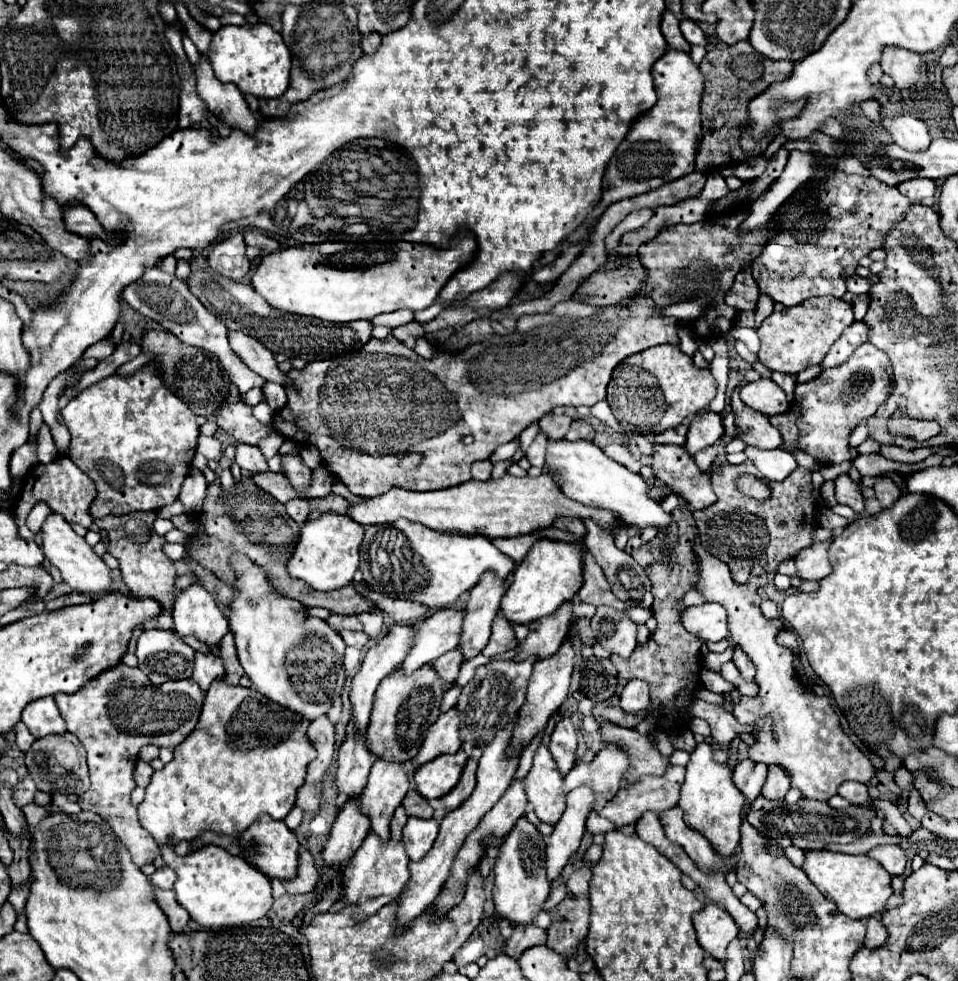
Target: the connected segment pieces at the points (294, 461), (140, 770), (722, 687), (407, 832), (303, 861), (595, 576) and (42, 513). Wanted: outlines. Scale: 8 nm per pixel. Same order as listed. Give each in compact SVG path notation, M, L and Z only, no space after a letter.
M285 455L285 457L281 457L281 467L283 467L287 479L291 481L291 485L299 493L303 493L309 487L309 483L311 483L311 469L301 461L299 455Z
M139 761L139 763L137 763L137 767L135 767L135 773L133 773L135 783L137 783L139 787L147 787L147 785L149 785L149 779L151 779L151 773L153 773L151 765L149 765L149 763Z
M701 671L701 675L703 675L705 689L709 689L709 691L715 691L715 693L731 693L731 691L737 689L731 681L725 681L725 679L721 677L721 673L715 673L715 671Z
M409 817L407 825L403 827L403 843L407 845L407 857L411 861L423 859L423 855L433 847L437 833L439 833L437 819Z
M301 847L301 851L299 851L297 875L295 875L293 879L289 879L289 881L283 881L283 885L285 885L285 889L287 889L289 893L293 893L293 895L297 895L297 893L309 893L309 891L313 891L317 879L319 879L319 873L317 873L317 869L315 869L313 857L311 857L311 853L309 853L307 849Z
M585 551L585 583L581 587L581 591L577 593L577 599L583 603L591 603L595 607L599 605L607 605L607 607L615 607L615 609L627 609L625 603L619 603L619 599L615 599L601 567L595 563L595 559L591 559L591 553Z
M37 503L37 505L31 509L25 525L27 525L33 533L39 533L39 531L41 531L41 525L43 525L43 521L45 521L45 517L47 517L49 513L51 513L51 509L49 509L45 503Z

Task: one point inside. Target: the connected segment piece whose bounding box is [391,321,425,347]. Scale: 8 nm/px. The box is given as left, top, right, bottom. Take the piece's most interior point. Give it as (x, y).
(407, 333)

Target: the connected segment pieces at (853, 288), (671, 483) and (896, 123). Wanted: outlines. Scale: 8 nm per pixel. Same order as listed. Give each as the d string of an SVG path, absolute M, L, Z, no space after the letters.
M851 275L851 277L847 279L847 291L849 291L849 293L853 293L853 295L869 293L869 289L871 289L871 285L869 285L869 281L867 281L867 279L863 279L863 277Z
M653 445L653 455L651 455L651 469L655 473L655 477L659 481L663 481L669 489L673 489L675 493L679 493L689 505L691 511L699 511L703 507L709 507L715 503L715 493L711 489L711 479L709 475L703 475L699 471L699 467L695 465L693 457L687 453L687 449L679 447L679 445Z
M901 115L895 119L883 121L885 129L893 135L893 141L909 153L923 153L929 149L931 137L927 125L911 115Z

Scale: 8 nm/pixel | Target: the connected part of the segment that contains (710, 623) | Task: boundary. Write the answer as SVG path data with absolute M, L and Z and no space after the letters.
M703 603L697 607L687 607L681 613L681 623L687 631L703 641L721 641L729 637L727 611L719 603Z

